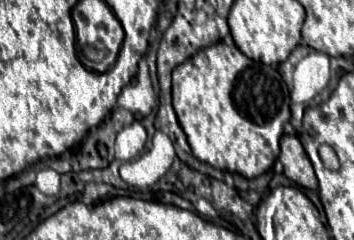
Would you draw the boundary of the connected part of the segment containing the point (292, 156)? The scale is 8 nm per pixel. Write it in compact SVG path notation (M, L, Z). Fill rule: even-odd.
M283 136L281 138L281 154L279 160L283 164L283 174L297 182L303 188L317 190L317 176L313 172L311 160L305 156L305 150L297 136Z

